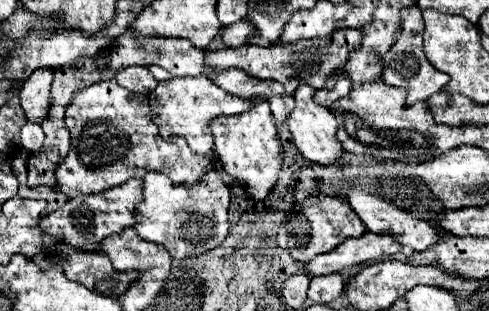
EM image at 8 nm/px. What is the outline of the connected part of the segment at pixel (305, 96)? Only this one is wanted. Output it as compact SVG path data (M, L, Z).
M299 84L297 86L297 90L295 90L295 102L297 102L297 106L289 114L287 126L289 126L289 132L291 132L291 138L293 138L295 146L299 148L299 152L307 160L317 162L317 164L333 164L341 156L341 144L335 138L335 132L337 132L339 124L337 124L335 114L329 108L315 104L313 96L315 96L315 88L313 86L307 86L307 84Z

